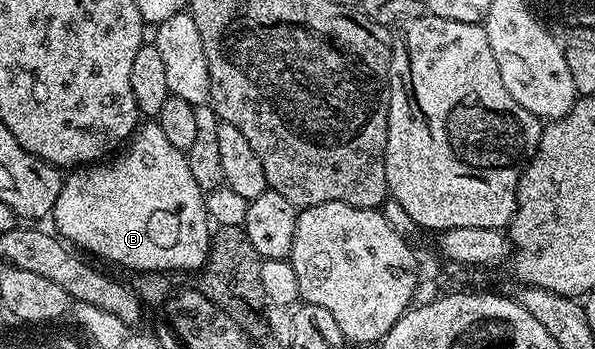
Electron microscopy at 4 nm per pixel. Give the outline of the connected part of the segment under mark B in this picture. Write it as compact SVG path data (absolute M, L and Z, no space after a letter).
M156 121L141 122L138 130L131 136L127 147L128 152L125 155L117 154L111 160L113 163L109 167L100 167L104 165L84 165L79 169L73 170L65 178L62 189L58 193L58 201L54 201L54 209L50 216L51 222L56 222L57 229L55 228L55 230L58 232L59 238L67 241L73 248L79 249L81 252L87 253L86 251L89 251L90 254L97 255L100 259L110 259L114 263L130 267L136 271L135 273L165 273L176 267L193 267L198 265L202 255L208 252L208 239L212 234L212 229L208 211L205 209L206 195L204 189L201 189L191 165L188 164L189 156L183 151L174 149L174 145L170 145L170 140L163 135L159 122Z

